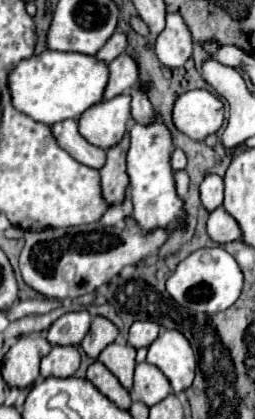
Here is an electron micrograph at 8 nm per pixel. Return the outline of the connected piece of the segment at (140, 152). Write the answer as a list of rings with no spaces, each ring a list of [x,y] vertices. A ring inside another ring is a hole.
[[[157,118],[157,122],[149,126],[141,126],[135,122],[129,130],[129,136],[131,136],[131,148],[127,152],[127,172],[133,198],[133,218],[145,232],[155,228],[175,230],[175,226],[183,218],[183,200],[175,192],[173,170],[169,164],[173,148],[171,134]]]

